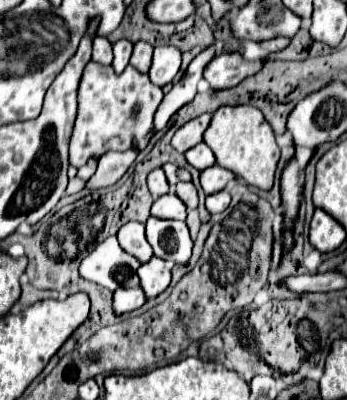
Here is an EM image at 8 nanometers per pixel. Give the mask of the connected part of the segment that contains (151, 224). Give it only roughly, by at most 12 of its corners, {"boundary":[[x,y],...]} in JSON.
{"boundary":[[150,217],[146,239],[154,255],[188,263],[192,239],[184,221]]}

